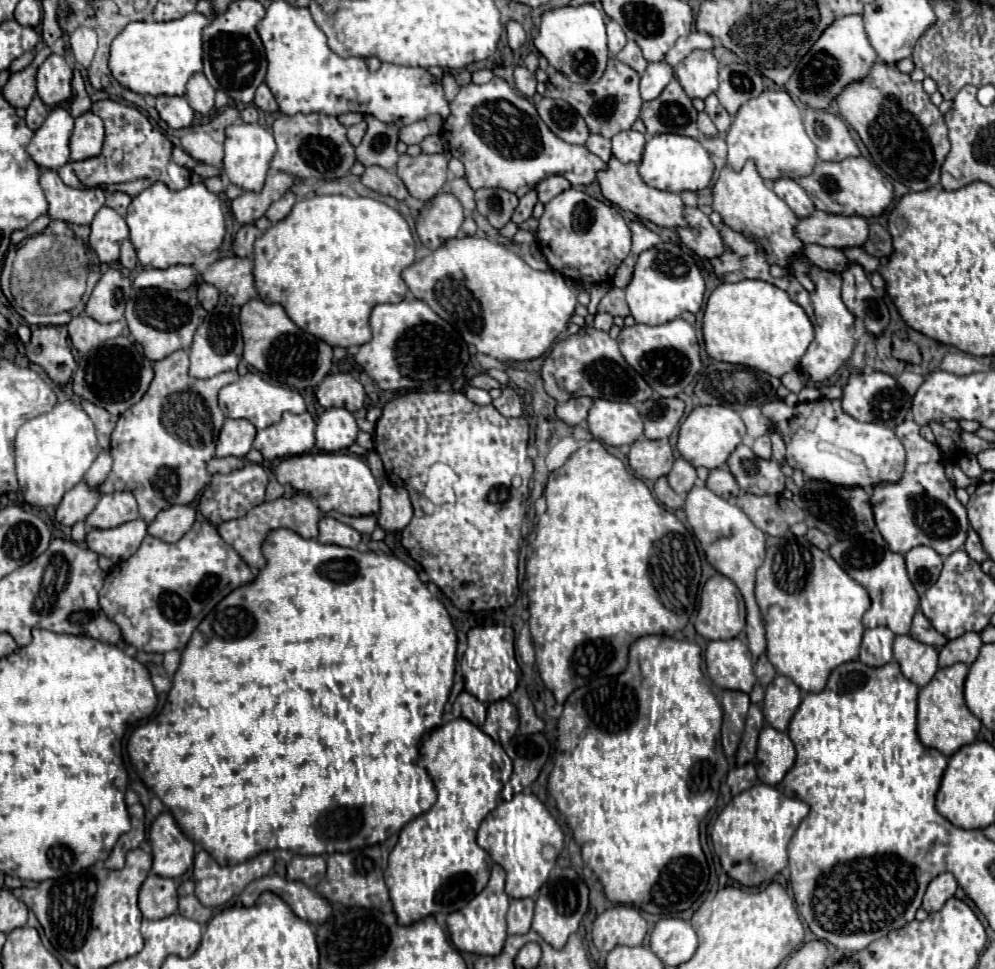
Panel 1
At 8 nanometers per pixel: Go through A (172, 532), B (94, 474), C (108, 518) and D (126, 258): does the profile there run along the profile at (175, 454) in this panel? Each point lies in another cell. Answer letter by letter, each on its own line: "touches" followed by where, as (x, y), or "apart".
A: touches (169, 507)
B: touches (110, 468)
C: touches (131, 494)
D: apart

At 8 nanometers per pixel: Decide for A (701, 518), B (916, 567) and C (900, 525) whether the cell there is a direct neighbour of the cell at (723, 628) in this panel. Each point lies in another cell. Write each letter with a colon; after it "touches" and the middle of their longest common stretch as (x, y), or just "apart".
A: touches (733, 582)
B: apart
C: apart

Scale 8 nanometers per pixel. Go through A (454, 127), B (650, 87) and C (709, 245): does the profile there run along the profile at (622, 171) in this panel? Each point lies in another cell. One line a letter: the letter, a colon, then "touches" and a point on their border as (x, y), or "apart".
A: touches (601, 170)
B: apart
C: touches (685, 220)

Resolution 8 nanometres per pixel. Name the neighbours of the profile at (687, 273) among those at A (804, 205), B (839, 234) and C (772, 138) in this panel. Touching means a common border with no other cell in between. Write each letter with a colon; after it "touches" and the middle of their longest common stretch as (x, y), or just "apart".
A: apart
B: apart
C: apart

